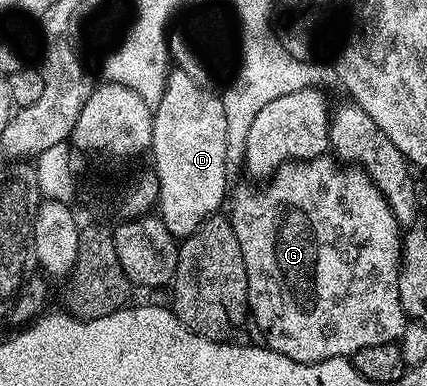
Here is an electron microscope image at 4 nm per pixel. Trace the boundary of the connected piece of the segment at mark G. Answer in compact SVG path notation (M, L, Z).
M323 155L315 157L314 160L298 160L296 162L283 164L273 173L268 183L264 186L255 187L259 188L241 188L238 190L237 197L233 200L231 219L233 221L233 229L235 230L235 238L239 238L239 250L243 250L243 266L247 266L247 290L249 291L249 311L251 313L251 320L252 323L253 320L257 323L257 328L261 331L262 338L265 339L262 340L264 347L270 348L273 352L283 354L287 358L291 358L300 364L318 364L319 362L330 360L336 356L352 358L359 350L363 350L363 346L379 346L380 344L391 344L400 341L407 323L407 317L403 310L403 306L399 306L399 274L401 273L401 242L403 239L403 228L402 225L397 223L397 219L391 210L391 206L387 202L387 198L379 191L379 189L377 189L372 178L368 176L362 168L356 166L342 166L336 159L330 158L328 155Z

